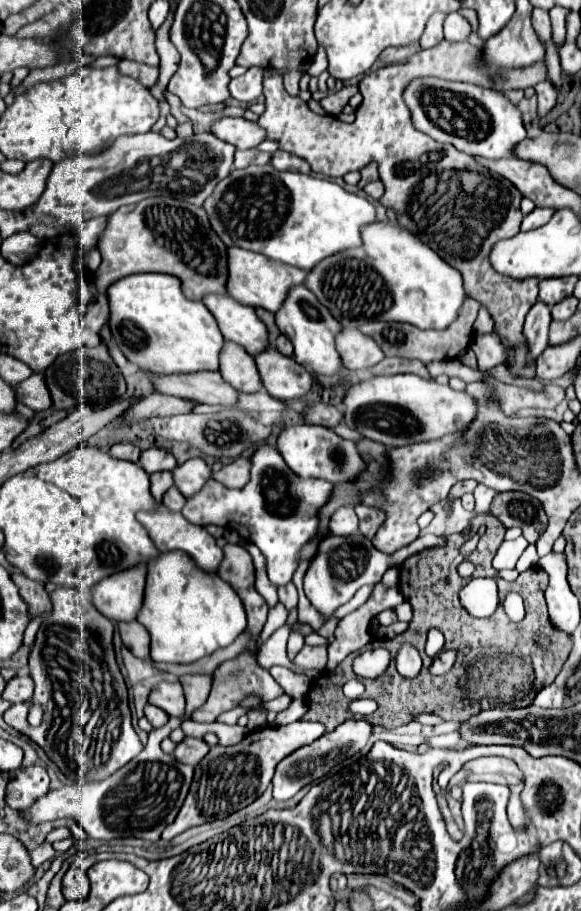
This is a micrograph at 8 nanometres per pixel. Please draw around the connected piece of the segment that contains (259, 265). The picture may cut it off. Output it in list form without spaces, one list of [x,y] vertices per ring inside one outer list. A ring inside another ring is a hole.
[[[228,248],[228,294],[238,300],[240,304],[246,306],[262,306],[270,312],[278,312],[280,304],[284,304],[288,292],[296,286],[296,284],[304,284],[308,272],[288,266],[288,264],[278,264],[278,262],[270,262],[268,258],[264,258],[262,254],[244,250],[244,248]]]

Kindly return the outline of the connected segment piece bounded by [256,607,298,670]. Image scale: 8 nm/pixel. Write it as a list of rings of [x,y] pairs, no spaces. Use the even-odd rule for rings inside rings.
[[[297,607],[291,610],[288,614],[286,624],[282,628],[278,628],[266,642],[264,646],[260,648],[258,652],[258,666],[260,668],[272,668],[276,664],[280,666],[286,666],[290,660],[286,658],[286,640],[288,640],[290,635],[290,626],[295,622],[295,616],[297,616]]]

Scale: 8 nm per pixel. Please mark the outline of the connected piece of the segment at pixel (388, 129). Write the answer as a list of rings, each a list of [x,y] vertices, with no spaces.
[[[442,40],[430,50],[420,50],[404,64],[384,66],[366,74],[358,84],[364,102],[356,110],[356,120],[346,124],[336,116],[318,116],[308,110],[306,102],[298,96],[290,96],[284,88],[282,76],[270,76],[264,80],[266,110],[260,114],[258,124],[266,130],[266,138],[280,144],[280,150],[304,158],[312,172],[326,176],[344,176],[346,172],[360,171],[370,162],[378,162],[380,180],[384,182],[384,196],[380,204],[392,208],[398,214],[398,226],[418,236],[424,244],[454,266],[464,278],[464,290],[468,296],[484,304],[500,332],[502,340],[514,348],[506,362],[516,376],[534,376],[534,364],[526,364],[526,342],[522,336],[522,324],[528,310],[538,300],[538,278],[512,280],[500,276],[488,256],[498,240],[512,238],[520,232],[522,194],[512,182],[496,172],[488,172],[474,156],[460,152],[450,144],[440,144],[412,124],[412,114],[404,104],[404,88],[416,78],[442,78],[472,82],[482,88],[494,88],[498,92],[530,88],[546,78],[544,62],[536,62],[528,68],[508,70],[494,80],[476,72],[472,62],[480,56],[480,50],[468,42]]]

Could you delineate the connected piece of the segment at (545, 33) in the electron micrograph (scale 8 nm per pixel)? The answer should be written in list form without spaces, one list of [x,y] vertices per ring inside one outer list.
[[[534,8],[534,10],[532,10],[532,24],[534,24],[534,30],[536,30],[536,34],[538,34],[538,38],[540,38],[542,42],[546,42],[546,40],[552,38],[552,28],[550,28],[548,10]]]

